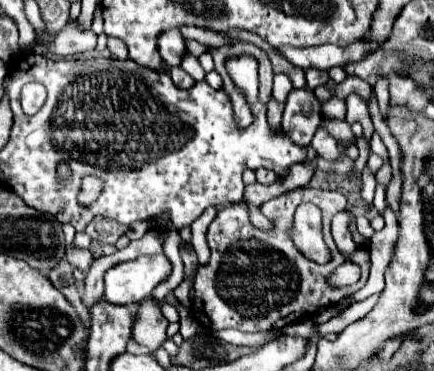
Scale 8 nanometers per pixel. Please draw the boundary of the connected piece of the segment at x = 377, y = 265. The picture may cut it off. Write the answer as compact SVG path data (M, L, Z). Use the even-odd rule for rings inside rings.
M386 208L384 220L386 220L386 226L374 232L374 236L370 238L370 258L372 258L370 278L366 286L354 294L354 298L358 300L364 300L384 288L384 272L388 268L388 262L392 260L392 250L396 250L396 234L398 234L396 216L390 208Z

